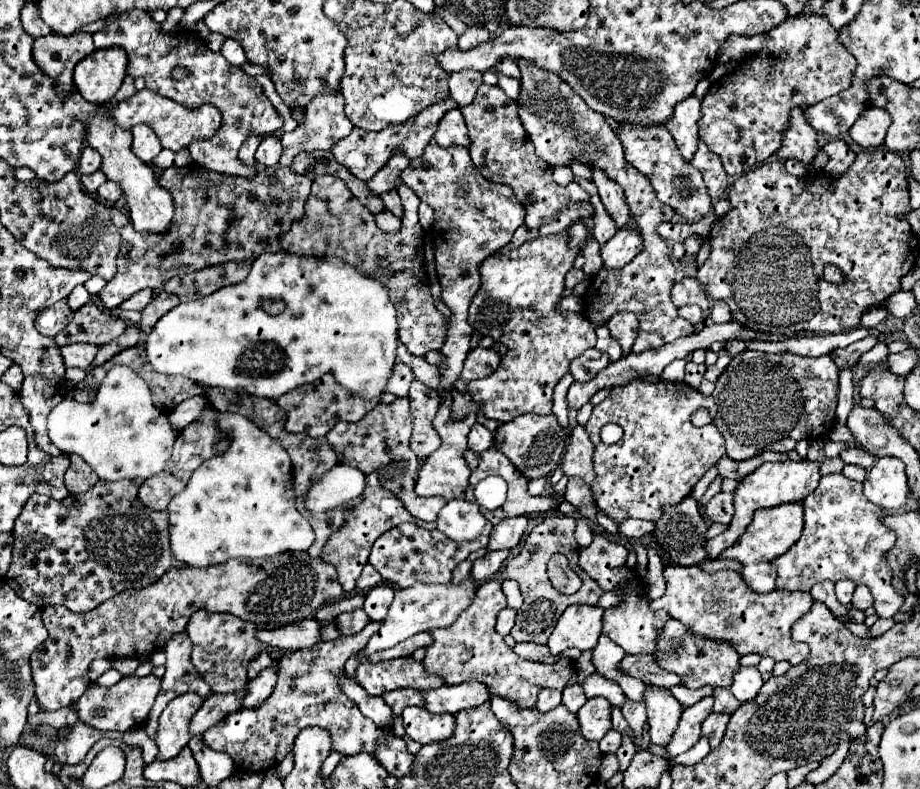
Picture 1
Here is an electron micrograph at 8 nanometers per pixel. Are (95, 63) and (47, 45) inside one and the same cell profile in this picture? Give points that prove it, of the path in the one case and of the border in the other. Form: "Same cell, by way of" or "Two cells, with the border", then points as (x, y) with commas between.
Two cells, with the border (73, 87), (73, 73), (76, 64), (86, 58), (86, 56), (90, 56), (97, 49)

